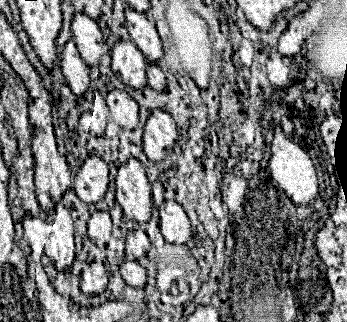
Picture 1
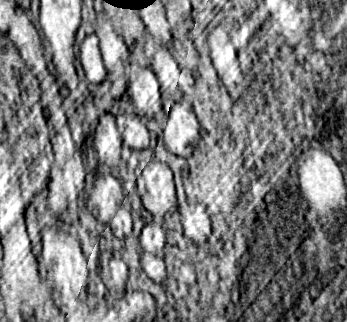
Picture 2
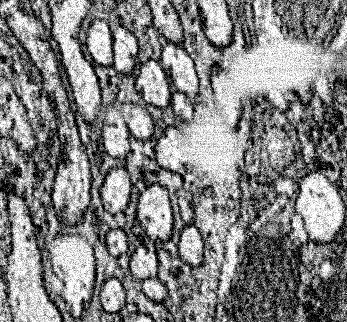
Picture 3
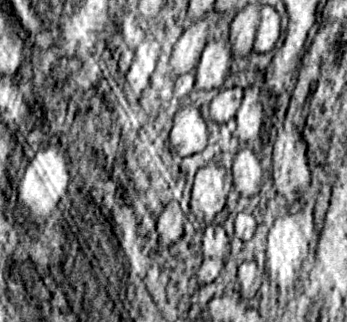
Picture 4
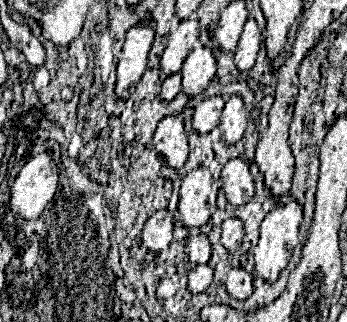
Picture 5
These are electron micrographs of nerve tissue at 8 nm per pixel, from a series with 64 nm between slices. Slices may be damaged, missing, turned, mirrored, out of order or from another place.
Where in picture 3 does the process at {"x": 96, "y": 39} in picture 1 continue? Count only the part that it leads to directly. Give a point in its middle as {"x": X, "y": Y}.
{"x": 125, "y": 45}

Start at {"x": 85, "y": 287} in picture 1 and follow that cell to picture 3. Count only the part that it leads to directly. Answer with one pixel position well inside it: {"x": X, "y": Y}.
{"x": 113, "y": 295}

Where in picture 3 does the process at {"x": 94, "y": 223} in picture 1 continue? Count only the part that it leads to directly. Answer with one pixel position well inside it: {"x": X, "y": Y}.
{"x": 117, "y": 240}

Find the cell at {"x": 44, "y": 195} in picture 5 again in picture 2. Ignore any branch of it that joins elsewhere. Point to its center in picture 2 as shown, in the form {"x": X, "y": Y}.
{"x": 319, "y": 173}

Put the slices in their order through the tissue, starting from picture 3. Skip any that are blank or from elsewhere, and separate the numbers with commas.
3, 4, 2, 5, 1

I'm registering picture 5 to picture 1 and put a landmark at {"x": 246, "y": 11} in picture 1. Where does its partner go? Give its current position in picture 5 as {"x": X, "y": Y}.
{"x": 81, "y": 16}

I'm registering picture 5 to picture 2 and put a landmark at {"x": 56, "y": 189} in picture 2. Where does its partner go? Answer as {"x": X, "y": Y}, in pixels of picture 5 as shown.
{"x": 284, "y": 174}

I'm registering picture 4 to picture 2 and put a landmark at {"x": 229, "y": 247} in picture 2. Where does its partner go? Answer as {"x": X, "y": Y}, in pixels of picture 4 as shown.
{"x": 137, "y": 245}

